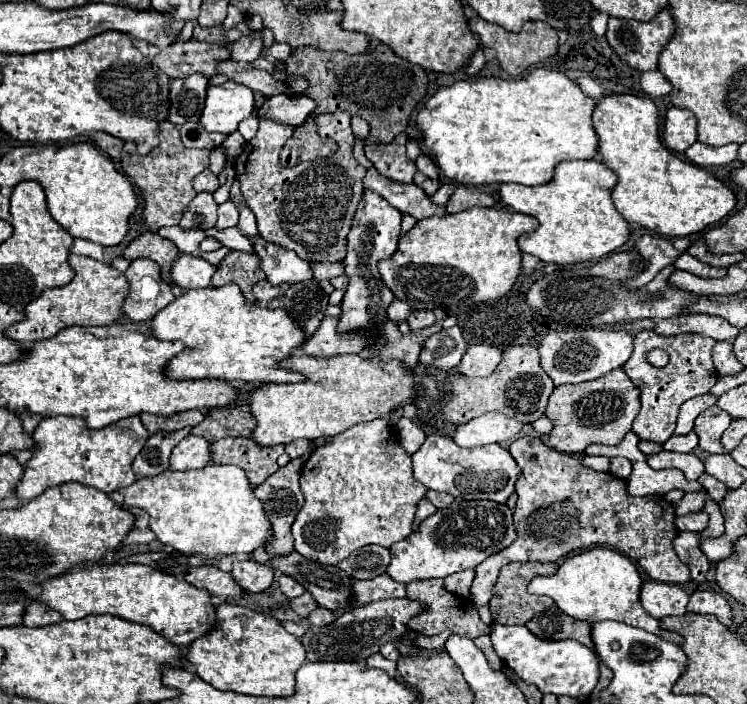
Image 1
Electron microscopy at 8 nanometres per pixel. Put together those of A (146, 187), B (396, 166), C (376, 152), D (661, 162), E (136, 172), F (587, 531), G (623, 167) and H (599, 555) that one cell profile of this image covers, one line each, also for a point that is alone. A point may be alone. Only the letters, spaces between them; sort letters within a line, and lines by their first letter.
A E
B C
D G
F
H

